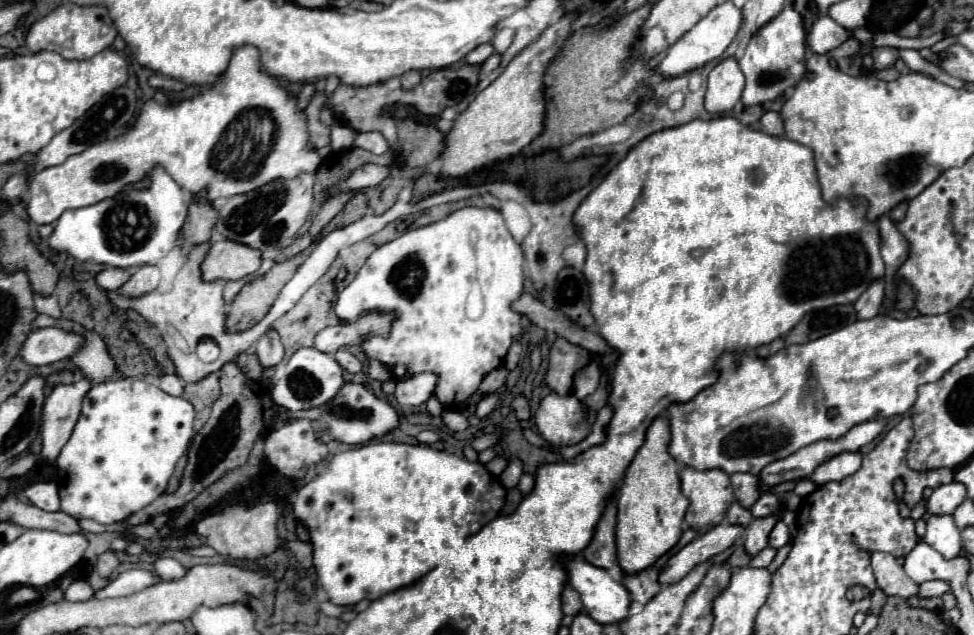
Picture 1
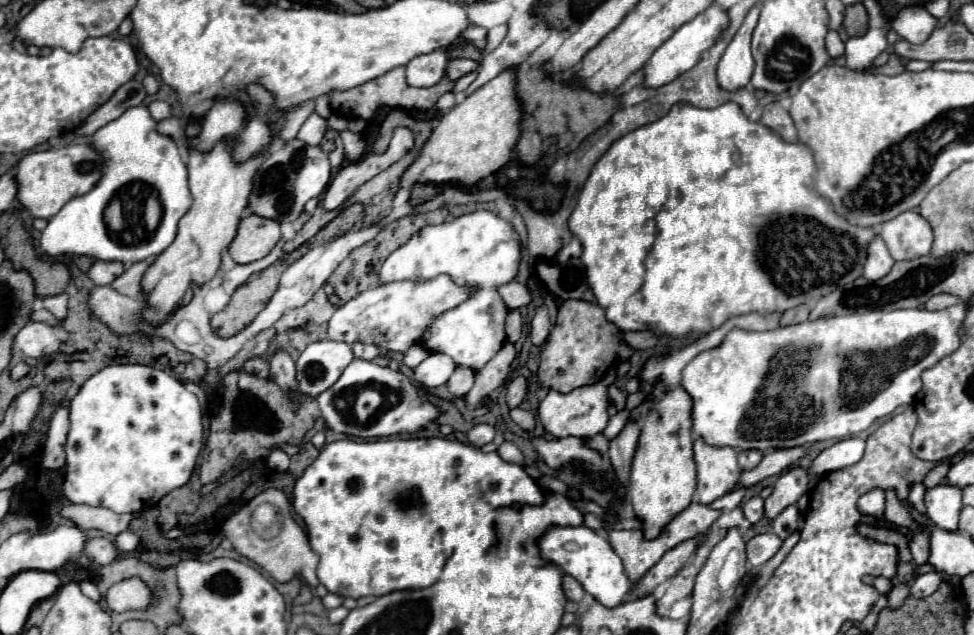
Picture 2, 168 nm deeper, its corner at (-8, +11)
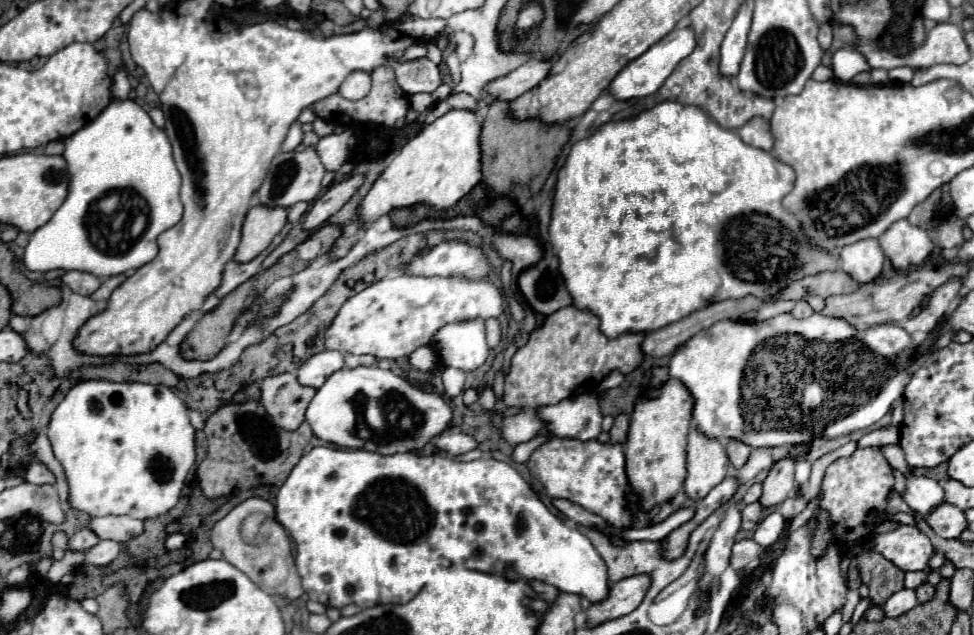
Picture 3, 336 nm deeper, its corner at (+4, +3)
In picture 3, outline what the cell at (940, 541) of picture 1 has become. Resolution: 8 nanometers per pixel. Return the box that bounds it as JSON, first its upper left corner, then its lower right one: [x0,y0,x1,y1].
[904,475,944,517]

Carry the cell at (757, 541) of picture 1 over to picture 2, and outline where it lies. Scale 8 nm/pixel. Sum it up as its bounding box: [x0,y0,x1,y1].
[764,467,808,519]

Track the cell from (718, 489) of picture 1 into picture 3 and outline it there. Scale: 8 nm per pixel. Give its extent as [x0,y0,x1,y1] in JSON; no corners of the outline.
[684,429,728,501]

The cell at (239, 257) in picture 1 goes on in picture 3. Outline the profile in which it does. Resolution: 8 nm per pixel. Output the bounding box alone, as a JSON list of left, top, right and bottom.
[234,205,286,263]

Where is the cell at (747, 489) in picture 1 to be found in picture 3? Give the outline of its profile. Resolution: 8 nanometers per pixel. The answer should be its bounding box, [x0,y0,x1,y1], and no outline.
[722,441,752,469]

